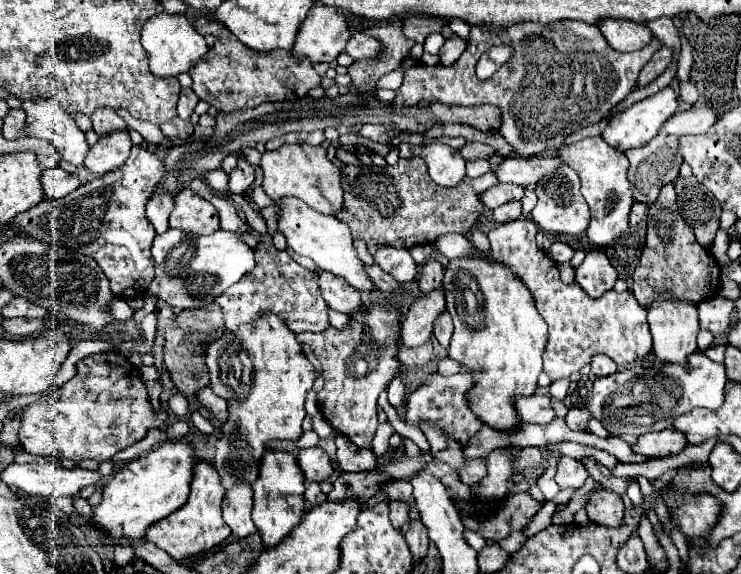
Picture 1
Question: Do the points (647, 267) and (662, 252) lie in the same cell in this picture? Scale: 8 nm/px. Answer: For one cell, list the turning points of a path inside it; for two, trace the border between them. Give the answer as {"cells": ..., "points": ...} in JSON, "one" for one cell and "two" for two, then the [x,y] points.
{"cells":"one","points":[[653,258]]}

